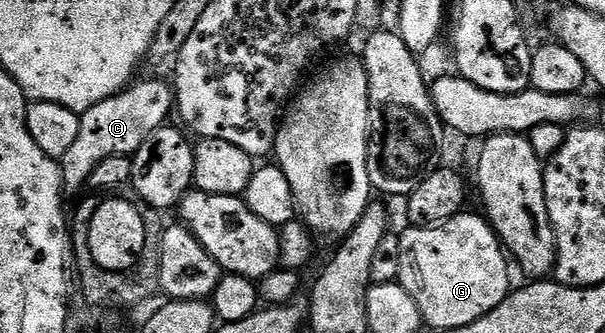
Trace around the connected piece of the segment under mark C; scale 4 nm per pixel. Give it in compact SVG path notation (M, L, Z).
M154 78L151 82L138 82L113 94L108 100L88 108L80 116L80 132L72 148L64 152L60 159L62 168L62 185L67 191L78 190L85 187L90 181L96 164L108 160L108 156L132 156L156 132L156 128L167 125L166 118L176 106L176 99L169 81L161 82Z

